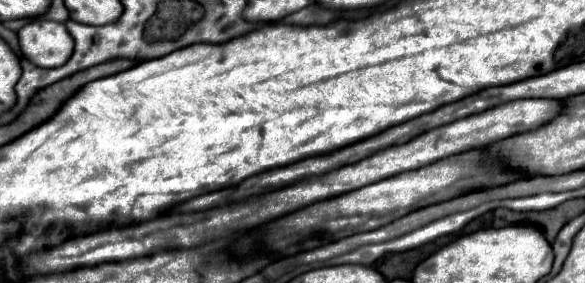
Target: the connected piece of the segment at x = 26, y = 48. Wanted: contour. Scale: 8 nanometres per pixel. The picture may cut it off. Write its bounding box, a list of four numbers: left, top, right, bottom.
[18,19,74,69]

